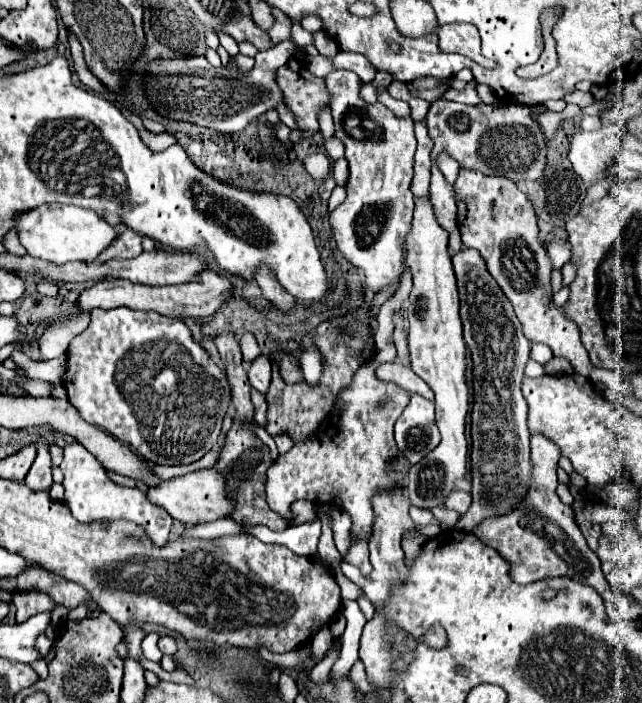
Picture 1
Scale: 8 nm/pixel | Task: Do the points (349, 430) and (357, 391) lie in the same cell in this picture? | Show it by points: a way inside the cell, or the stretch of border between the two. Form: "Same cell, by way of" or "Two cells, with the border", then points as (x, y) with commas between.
Same cell, by way of (351, 410)

